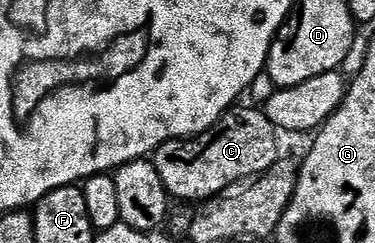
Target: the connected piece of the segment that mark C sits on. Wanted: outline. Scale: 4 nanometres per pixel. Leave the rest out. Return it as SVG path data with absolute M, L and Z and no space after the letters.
M233 107L220 116L220 122L204 133L195 137L186 137L175 141L167 141L154 154L156 170L162 175L162 183L168 188L169 194L180 201L196 201L205 203L227 194L231 185L239 186L245 179L255 179L264 173L281 156L278 130L268 118L267 112L260 107L240 109Z

